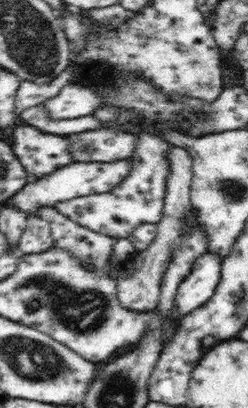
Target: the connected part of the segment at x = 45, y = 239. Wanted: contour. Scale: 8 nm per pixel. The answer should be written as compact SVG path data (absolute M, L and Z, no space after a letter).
M28 215L27 225L20 236L18 245L22 255L42 253L52 248L53 239L48 221L40 216Z

